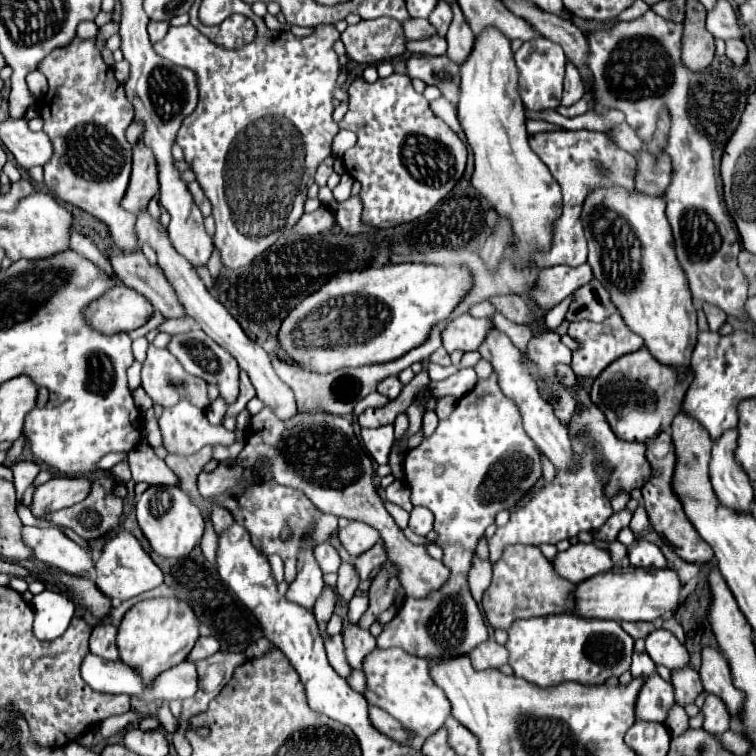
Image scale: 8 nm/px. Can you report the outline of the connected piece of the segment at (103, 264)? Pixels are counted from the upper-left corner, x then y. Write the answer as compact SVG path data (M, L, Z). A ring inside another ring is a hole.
M72 232L70 246L72 246L72 250L80 252L82 256L86 256L86 258L92 260L94 264L98 264L98 268L102 268L102 272L106 272L106 274L111 277L116 277L115 273L112 272L110 262L106 260L106 256L96 248L96 244L94 244L88 236L82 236L82 234L78 234L78 232Z

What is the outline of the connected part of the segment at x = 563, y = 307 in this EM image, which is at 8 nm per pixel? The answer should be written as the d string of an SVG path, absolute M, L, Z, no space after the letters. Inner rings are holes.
M568 296L568 300L560 302L558 306L554 306L554 308L546 314L546 328L556 330L556 328L562 324L564 314L566 314L566 310L568 310L568 306L570 306L570 300L572 300L572 296Z

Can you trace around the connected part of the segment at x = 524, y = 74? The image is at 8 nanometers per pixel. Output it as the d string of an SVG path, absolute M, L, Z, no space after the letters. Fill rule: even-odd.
M546 38L530 40L530 42L524 42L520 46L520 50L514 54L514 62L520 70L518 92L520 92L520 98L526 108L550 110L550 108L560 106L562 82L564 82L564 70L566 70L566 56L562 52L562 46L558 46Z

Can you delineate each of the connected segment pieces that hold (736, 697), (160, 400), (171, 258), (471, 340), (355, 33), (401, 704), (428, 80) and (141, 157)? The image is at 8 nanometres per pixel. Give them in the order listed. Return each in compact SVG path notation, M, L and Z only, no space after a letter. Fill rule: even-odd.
M710 646L702 648L700 654L702 654L700 678L702 678L704 690L722 698L724 704L728 706L732 718L738 718L738 712L742 710L744 694L738 688L734 688L726 658L716 648L710 648Z
M152 344L148 348L148 356L142 364L142 388L148 392L148 396L154 400L154 404L160 404L162 408L170 408L182 398L188 398L192 404L196 404L202 410L206 410L210 406L207 382L204 382L202 378L186 374L182 364L178 364L178 360L166 348L156 348Z
M144 208L144 212L138 214L138 222L136 222L136 232L138 232L138 240L140 242L146 242L152 246L152 250L156 252L158 256L158 266L162 270L162 274L166 276L166 280L172 284L172 288L176 290L176 296L178 300L184 304L184 310L188 316L192 316L200 328L214 340L218 342L222 348L226 348L238 362L238 366L242 370L246 370L252 386L256 388L256 396L274 410L274 414L280 418L280 420L288 420L288 418L294 418L298 414L298 408L296 408L296 400L294 400L294 392L290 392L290 388L276 376L272 364L270 364L270 356L264 352L264 348L260 348L258 344L254 344L246 334L244 330L240 328L240 324L230 316L230 312L210 296L210 292L206 290L204 282L200 280L200 276L196 274L196 270L192 268L190 262L184 260L184 256L178 256L178 252L174 252L174 246L170 244L170 238L168 238L168 232L166 228L154 220L148 210Z
M462 314L446 324L442 330L442 346L452 352L452 350L476 350L488 330L492 328L492 322L488 318L472 318L470 314Z
M390 18L360 20L342 32L342 42L348 56L360 64L378 64L406 52L402 26Z
M374 648L370 656L362 662L362 672L366 676L366 690L364 698L368 704L386 710L390 716L402 722L404 728L414 730L414 748L420 748L424 740L434 734L438 728L444 726L446 718L450 716L450 702L442 688L434 684L428 672L428 662L402 652L400 648Z
M412 56L406 66L410 78L420 78L424 84L438 86L446 100L450 100L454 106L458 104L460 66L454 64L448 56Z
M142 136L132 146L132 176L122 200L122 206L134 214L138 214L148 200L158 192L158 166L154 164L154 154L146 144L142 144Z

